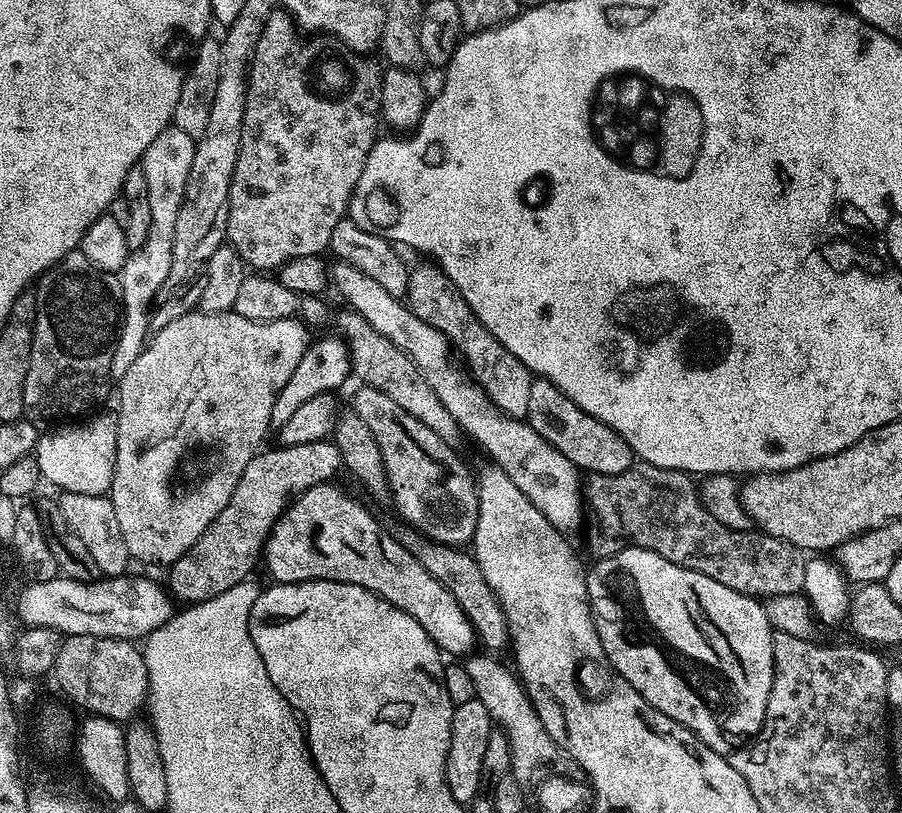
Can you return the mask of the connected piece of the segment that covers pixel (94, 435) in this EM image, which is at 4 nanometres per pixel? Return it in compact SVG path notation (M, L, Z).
M100 414L89 415L79 422L64 422L59 426L49 427L52 428L49 432L47 430L41 431L40 438L36 442L34 455L41 477L45 481L48 479L56 487L56 490L60 492L77 492L78 494L103 496L111 489L112 466L116 462L116 439L118 438L116 418L112 414L109 414L109 416L96 415Z

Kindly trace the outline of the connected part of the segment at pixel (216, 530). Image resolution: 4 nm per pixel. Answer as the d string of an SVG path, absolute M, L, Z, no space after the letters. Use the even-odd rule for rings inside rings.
M331 439L275 447L269 452L257 452L246 470L242 470L242 478L238 478L238 486L234 486L234 494L230 494L230 502L226 502L222 514L218 514L218 518L206 526L202 538L167 569L167 591L179 603L181 600L181 605L201 604L249 579L256 564L258 568L261 563L264 544L272 527L289 504L306 490L333 479L328 475L328 472L332 473L328 460L336 456L338 446Z

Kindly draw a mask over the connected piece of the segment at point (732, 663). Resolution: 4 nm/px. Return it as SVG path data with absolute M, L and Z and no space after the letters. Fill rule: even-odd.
M626 547L612 556L605 556L595 561L593 568L586 572L588 581L588 605L592 607L592 617L598 630L598 638L602 642L602 650L606 650L606 658L614 666L616 673L650 706L654 706L662 714L674 718L683 728L688 728L703 742L707 748L712 748L721 754L731 753L745 742L751 741L760 732L766 718L766 708L770 702L770 692L774 682L774 646L772 645L772 624L764 609L764 604L755 596L747 596L738 590L730 590L730 586L722 586L722 582L714 582L714 578L706 578L698 570L690 570L662 558L662 554L651 552L645 548Z

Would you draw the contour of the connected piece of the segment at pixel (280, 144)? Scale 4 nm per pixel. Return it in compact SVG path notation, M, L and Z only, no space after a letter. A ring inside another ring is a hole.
M272 12L262 38L252 49L248 69L242 142L228 195L226 240L249 269L264 274L279 270L294 258L320 256L329 251L331 234L338 222L349 215L358 178L362 178L366 158L378 139L376 120L378 124L382 79L379 66L368 58L348 62L326 56L303 38L287 12Z

